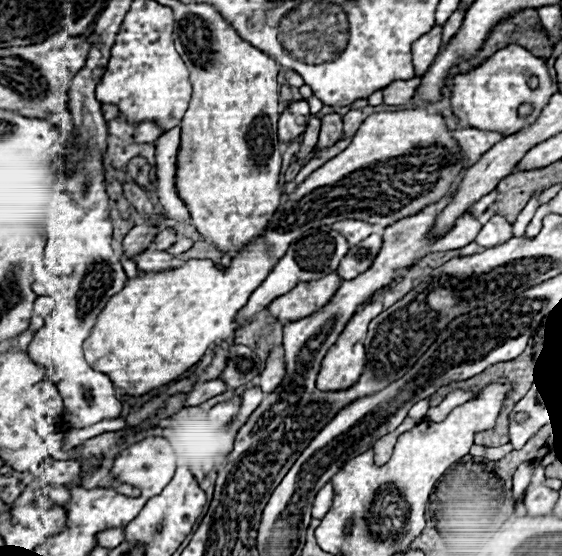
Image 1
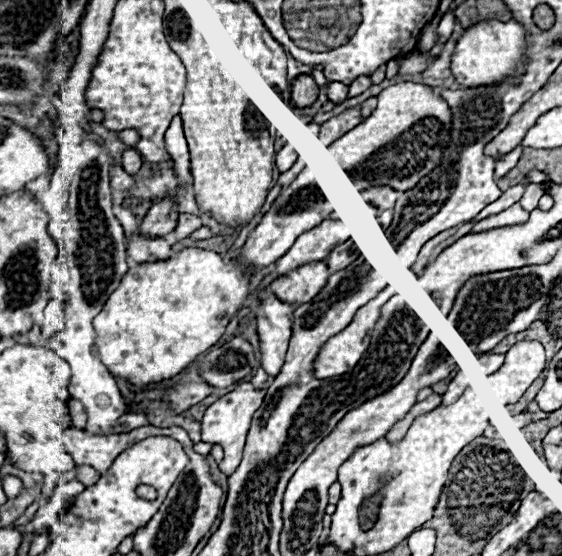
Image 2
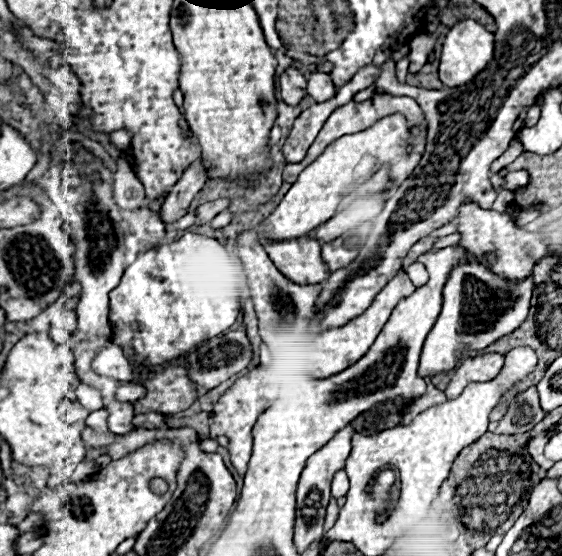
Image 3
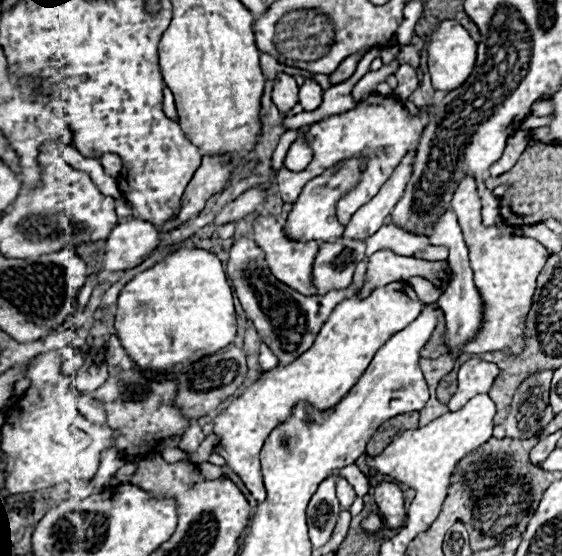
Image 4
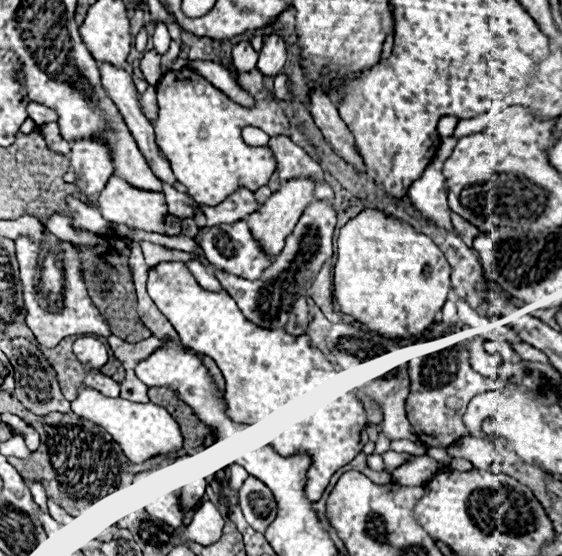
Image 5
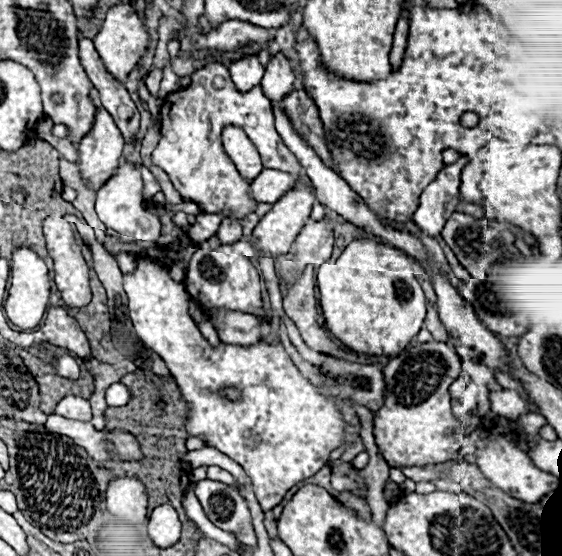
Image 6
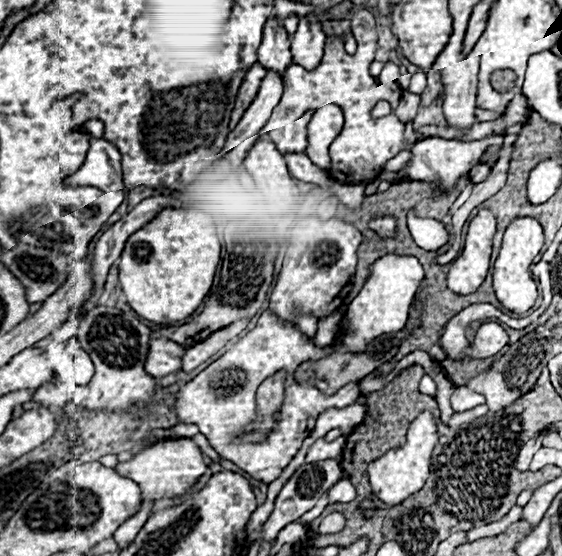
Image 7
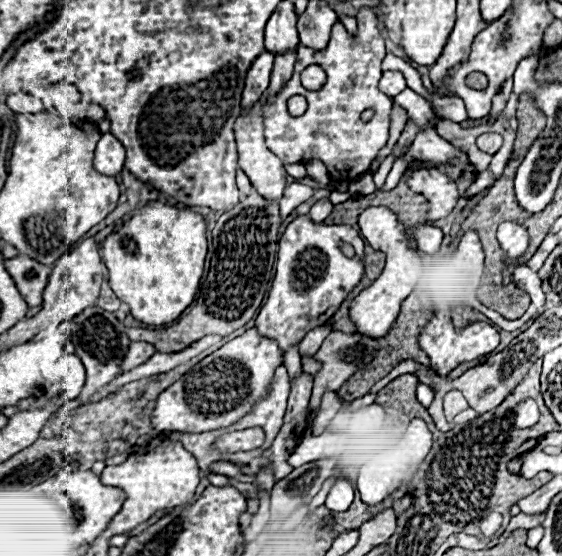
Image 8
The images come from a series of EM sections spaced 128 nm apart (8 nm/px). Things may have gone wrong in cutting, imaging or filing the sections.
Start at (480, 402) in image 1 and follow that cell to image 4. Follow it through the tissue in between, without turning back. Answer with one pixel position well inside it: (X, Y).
(425, 458)

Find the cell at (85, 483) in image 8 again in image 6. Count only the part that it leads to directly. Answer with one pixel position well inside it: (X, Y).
(454, 542)

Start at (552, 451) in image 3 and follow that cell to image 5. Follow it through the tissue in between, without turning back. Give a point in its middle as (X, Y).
(14, 447)

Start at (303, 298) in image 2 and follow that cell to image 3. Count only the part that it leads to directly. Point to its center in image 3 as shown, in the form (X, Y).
(300, 261)

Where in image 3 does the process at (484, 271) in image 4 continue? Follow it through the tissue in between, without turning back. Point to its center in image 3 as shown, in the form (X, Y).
(516, 252)

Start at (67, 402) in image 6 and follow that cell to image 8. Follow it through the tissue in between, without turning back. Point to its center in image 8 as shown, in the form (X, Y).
(454, 403)

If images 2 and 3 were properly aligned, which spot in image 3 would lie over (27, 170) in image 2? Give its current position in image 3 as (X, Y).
(32, 166)

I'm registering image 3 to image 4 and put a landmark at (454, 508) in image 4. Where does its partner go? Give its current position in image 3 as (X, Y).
(443, 497)

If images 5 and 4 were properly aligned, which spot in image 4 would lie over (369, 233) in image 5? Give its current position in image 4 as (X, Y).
(189, 260)

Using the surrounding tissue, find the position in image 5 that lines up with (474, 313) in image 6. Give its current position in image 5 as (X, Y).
(499, 282)

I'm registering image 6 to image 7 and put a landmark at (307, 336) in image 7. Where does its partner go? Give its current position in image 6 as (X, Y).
(233, 357)

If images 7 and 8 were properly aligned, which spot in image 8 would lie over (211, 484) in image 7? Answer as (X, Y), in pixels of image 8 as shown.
(203, 488)

